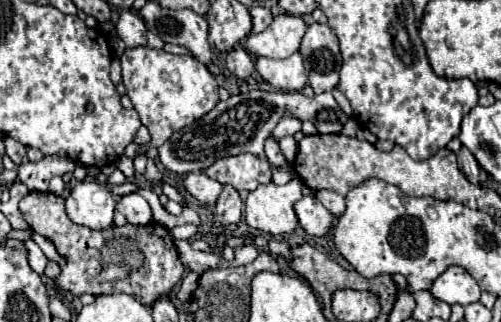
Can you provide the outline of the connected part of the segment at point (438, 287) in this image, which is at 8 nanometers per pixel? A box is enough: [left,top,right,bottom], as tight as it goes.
[429,267,481,305]

